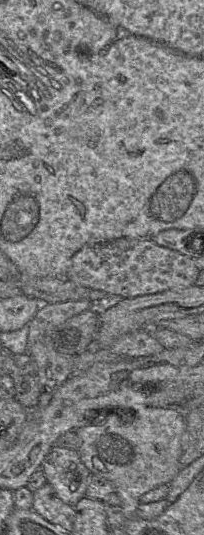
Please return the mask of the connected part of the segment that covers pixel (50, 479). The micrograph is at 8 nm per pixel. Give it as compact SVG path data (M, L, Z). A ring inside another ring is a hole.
M53 446L43 461L42 470L47 483L52 486L57 496L66 504L74 506L85 497L92 474L81 461L77 450Z

